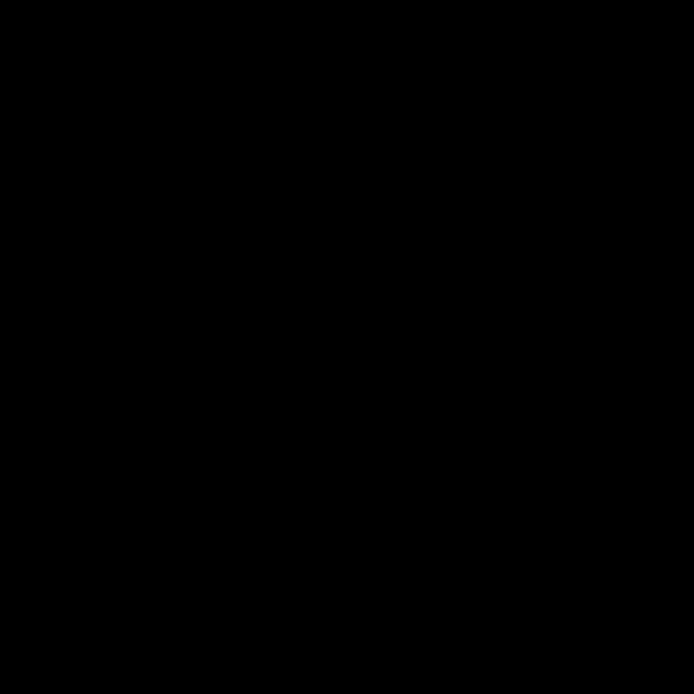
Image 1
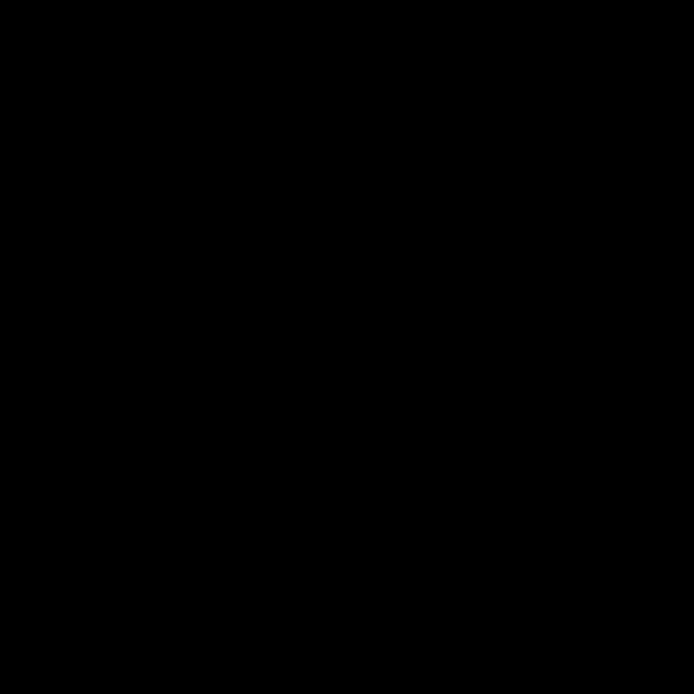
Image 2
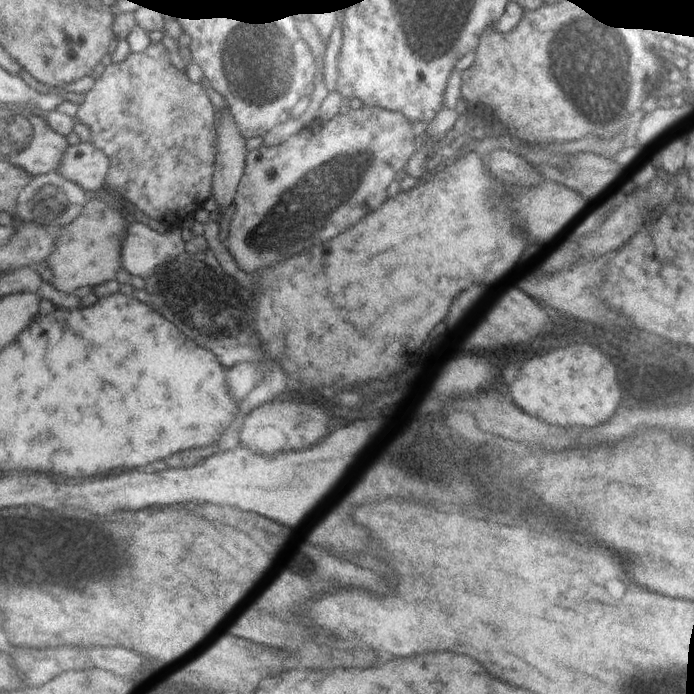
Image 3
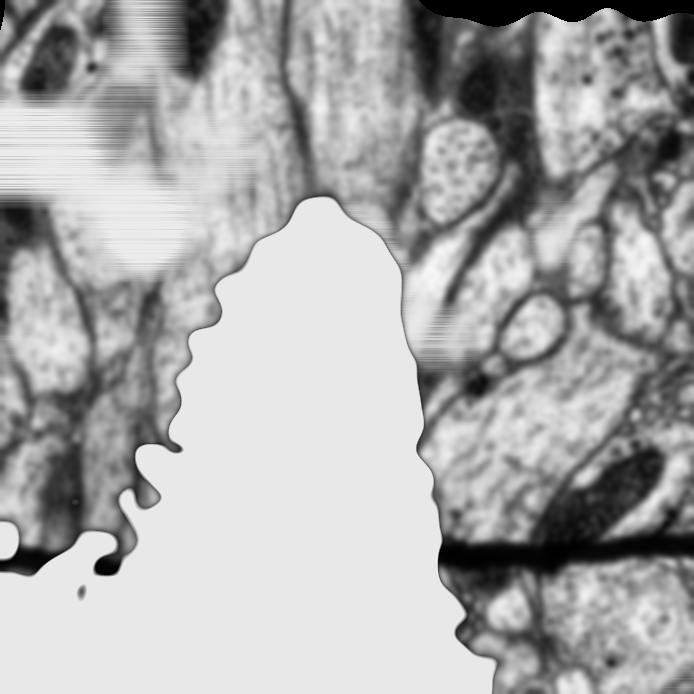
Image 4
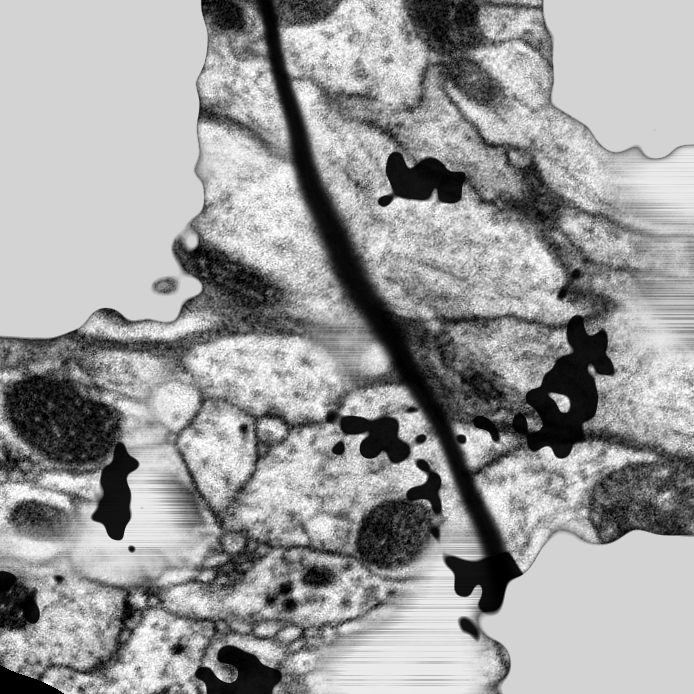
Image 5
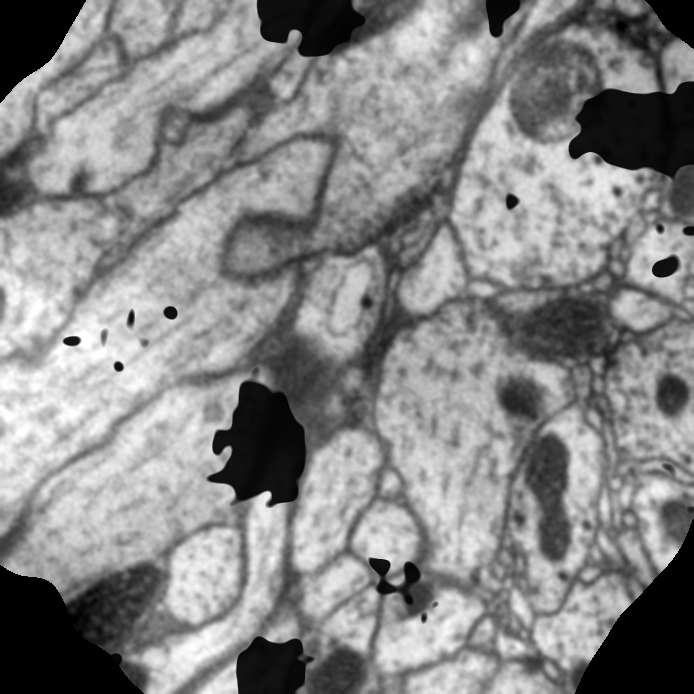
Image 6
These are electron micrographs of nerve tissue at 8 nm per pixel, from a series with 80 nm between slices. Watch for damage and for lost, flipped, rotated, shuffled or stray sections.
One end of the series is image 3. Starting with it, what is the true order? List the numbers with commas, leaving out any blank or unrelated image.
3, 4, 6, 5

